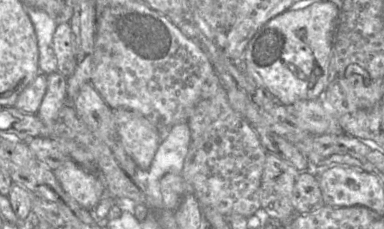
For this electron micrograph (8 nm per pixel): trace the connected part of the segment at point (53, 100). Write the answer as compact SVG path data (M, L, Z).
M59 71L47 75L47 88L37 116L45 125L58 120L61 108L67 103L67 78Z

